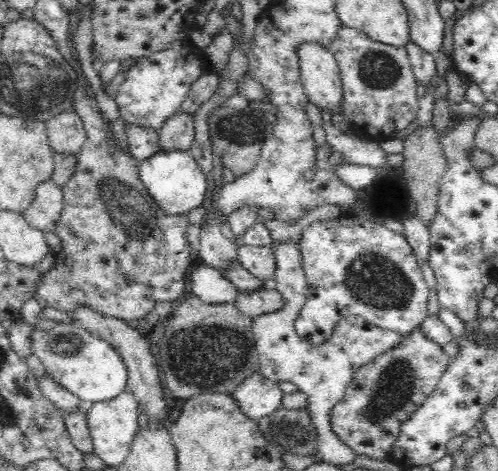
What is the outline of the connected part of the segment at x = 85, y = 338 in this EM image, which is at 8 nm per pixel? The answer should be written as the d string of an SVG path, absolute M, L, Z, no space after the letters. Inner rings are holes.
M76 322L58 324L48 332L34 330L32 352L42 360L46 374L68 392L74 392L82 404L92 406L96 402L110 402L128 390L128 368L118 350Z

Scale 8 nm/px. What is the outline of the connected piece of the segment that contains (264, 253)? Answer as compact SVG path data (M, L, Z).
M240 244L238 260L248 272L258 276L260 280L272 280L274 278L276 258L274 258L272 248L254 248L254 246Z

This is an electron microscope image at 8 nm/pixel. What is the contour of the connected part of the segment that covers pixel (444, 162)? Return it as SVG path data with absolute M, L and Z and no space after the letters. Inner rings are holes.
M420 124L414 128L410 134L404 136L404 182L408 186L408 192L416 204L414 216L422 220L428 228L432 226L436 214L438 214L438 200L440 200L440 180L444 178L448 170L448 158L444 154L444 144L442 138L434 126L430 124Z

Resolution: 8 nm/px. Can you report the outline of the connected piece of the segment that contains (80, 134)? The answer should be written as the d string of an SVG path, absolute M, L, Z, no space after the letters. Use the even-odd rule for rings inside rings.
M62 112L46 122L48 144L52 146L54 154L70 154L78 156L88 140L86 128L82 118L72 112Z

